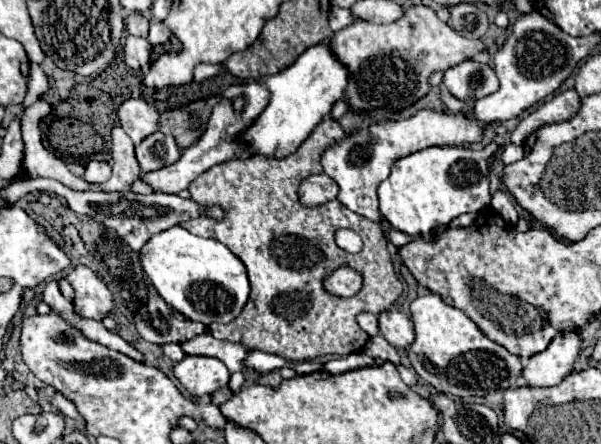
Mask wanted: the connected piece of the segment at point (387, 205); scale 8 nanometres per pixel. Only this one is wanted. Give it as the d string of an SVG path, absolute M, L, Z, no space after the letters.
M432 146L424 148L420 152L414 152L410 156L404 156L392 164L390 176L380 184L378 188L378 200L380 200L380 212L390 222L392 228L418 236L426 234L432 228L450 224L456 216L466 212L478 212L484 206L490 204L490 190L488 190L488 166L486 160L490 158L490 150L474 150L474 148L458 148L458 146Z

